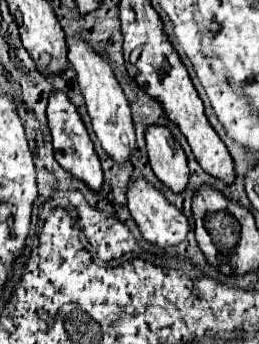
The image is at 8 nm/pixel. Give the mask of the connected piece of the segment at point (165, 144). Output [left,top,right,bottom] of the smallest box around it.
[145,125,189,193]

